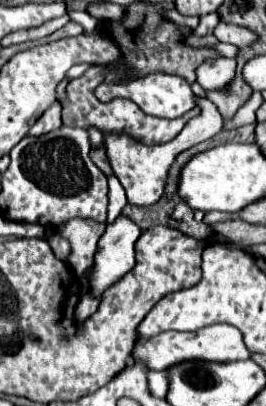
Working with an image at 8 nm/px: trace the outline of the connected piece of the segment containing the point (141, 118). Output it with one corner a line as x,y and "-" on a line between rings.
93,65
88,72
84,72
80,78
70,80
68,88
66,88
66,102
62,108
62,122
64,126
74,126
74,128
88,128
88,126
96,126
102,132
128,132
132,138
138,138
144,144
162,144
172,140
190,118
200,114
200,108
192,108
190,112
186,112
182,118
156,118
143,112
134,102
126,98
115,98
108,103
98,102
98,98
94,95
95,88
104,82
102,76
102,66

